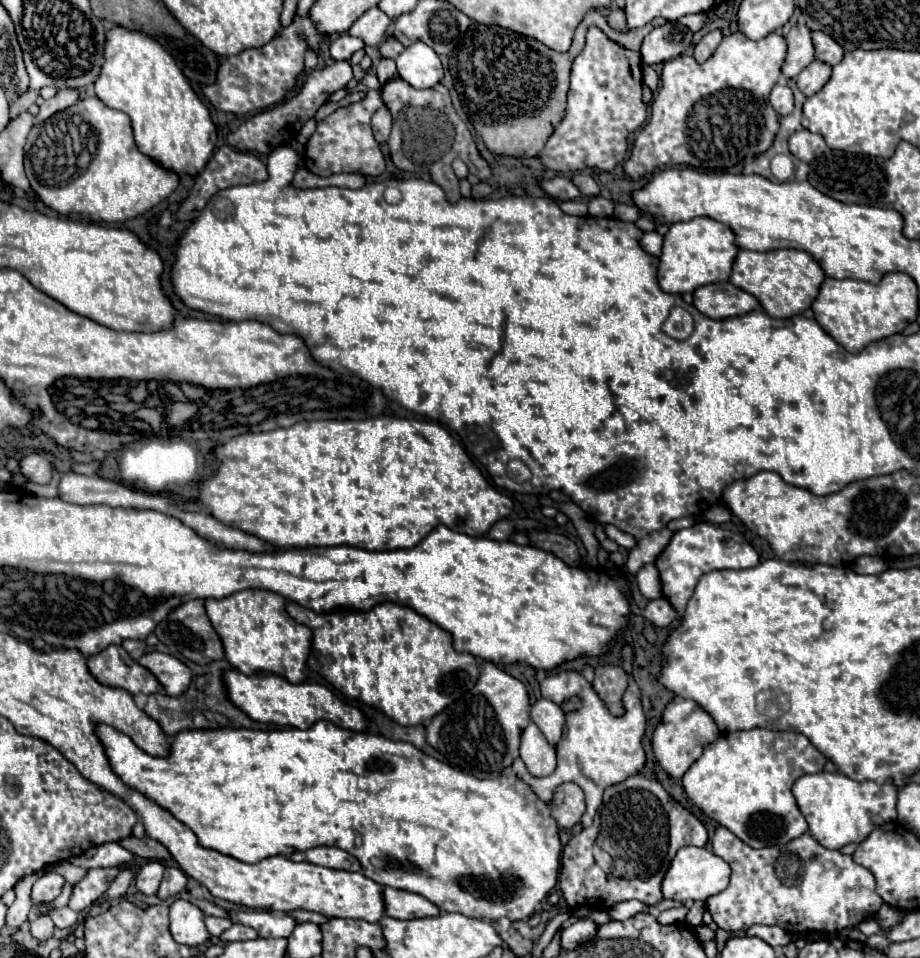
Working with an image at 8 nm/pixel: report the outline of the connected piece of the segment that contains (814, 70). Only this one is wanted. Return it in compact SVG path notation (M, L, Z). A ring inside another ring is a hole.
M814 60L808 68L804 68L798 74L796 84L798 84L800 92L808 98L808 96L816 94L830 80L830 74L832 74L832 66L820 62L820 60Z

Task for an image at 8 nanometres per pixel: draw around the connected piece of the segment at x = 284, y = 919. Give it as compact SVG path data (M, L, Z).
M230 910L230 920L252 926L262 938L288 938L296 922L282 912L236 912Z

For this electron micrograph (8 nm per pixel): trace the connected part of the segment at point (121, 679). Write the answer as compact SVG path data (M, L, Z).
M108 646L104 652L92 656L88 670L100 684L122 688L130 694L156 694L162 690L152 672L134 662L122 646Z

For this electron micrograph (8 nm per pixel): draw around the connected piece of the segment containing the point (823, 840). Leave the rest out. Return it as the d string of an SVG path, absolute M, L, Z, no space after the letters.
M816 772L802 776L794 782L792 794L798 802L802 816L808 822L808 830L812 838L816 838L824 848L840 850L844 844L860 842L872 828L886 824L888 820L896 820L896 800L898 790L892 784L876 784L872 780L856 782L846 778L844 774Z

